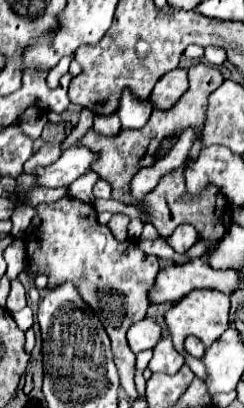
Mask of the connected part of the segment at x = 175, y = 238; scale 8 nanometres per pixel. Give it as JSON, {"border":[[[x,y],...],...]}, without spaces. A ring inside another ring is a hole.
{"border":[[[181,224],[175,228],[175,232],[169,236],[167,242],[177,254],[185,254],[197,240],[199,240],[197,230],[191,224]]]}

